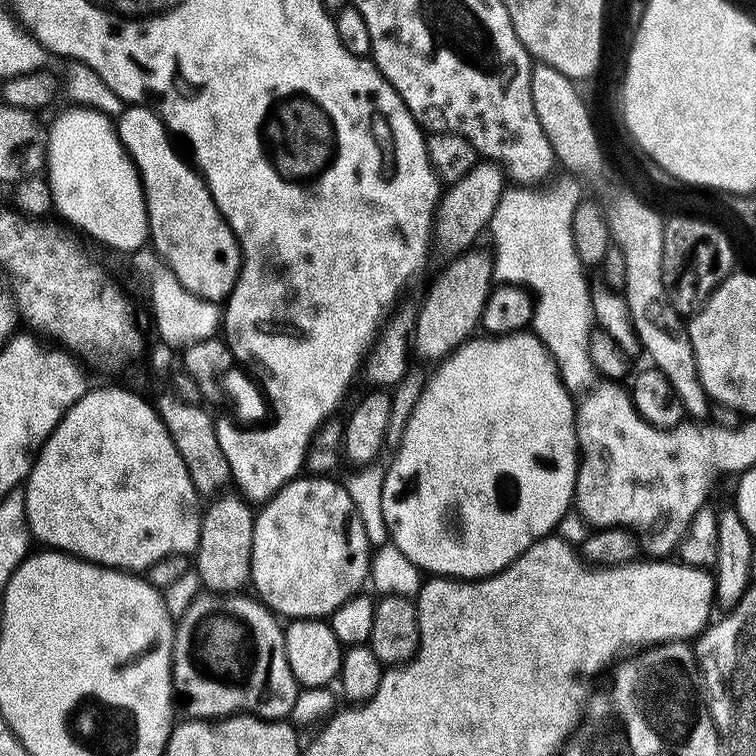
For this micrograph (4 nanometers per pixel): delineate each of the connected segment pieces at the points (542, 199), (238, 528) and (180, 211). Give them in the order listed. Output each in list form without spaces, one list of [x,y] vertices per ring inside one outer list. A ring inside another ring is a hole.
[[[560,180],[557,184],[549,183],[547,186],[505,187],[498,202],[498,210],[494,210],[494,218],[490,218],[487,231],[490,236],[492,232],[492,244],[496,247],[495,279],[501,284],[517,284],[532,293],[536,302],[532,328],[538,339],[548,347],[548,353],[556,360],[560,377],[564,379],[568,391],[580,394],[592,387],[598,373],[588,353],[594,331],[592,292],[588,288],[587,278],[584,277],[585,265],[580,263],[572,237],[572,215],[582,199],[582,193],[575,184],[577,181],[572,180]]]
[[[226,493],[217,495],[210,502],[213,503],[205,507],[200,519],[199,545],[194,553],[194,572],[197,572],[202,588],[217,595],[239,593],[249,583],[252,572],[255,513],[237,493]]]
[[[147,104],[127,105],[115,125],[118,138],[130,154],[144,187],[151,247],[164,259],[164,264],[170,266],[174,278],[178,278],[178,282],[182,282],[182,286],[190,290],[190,294],[213,302],[227,301],[228,295],[234,290],[236,280],[240,277],[240,244],[232,233],[232,227],[218,210],[204,177],[187,159],[184,161],[176,153],[168,127],[162,122],[160,115]]]

